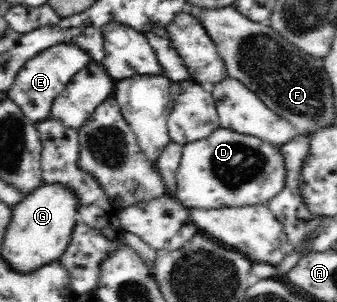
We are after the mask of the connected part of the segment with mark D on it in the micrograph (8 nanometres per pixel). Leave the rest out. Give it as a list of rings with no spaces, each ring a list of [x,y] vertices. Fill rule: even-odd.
[[[217,128],[202,140],[183,145],[176,172],[174,196],[186,208],[236,208],[264,204],[284,188],[286,169],[277,146],[256,138]]]

